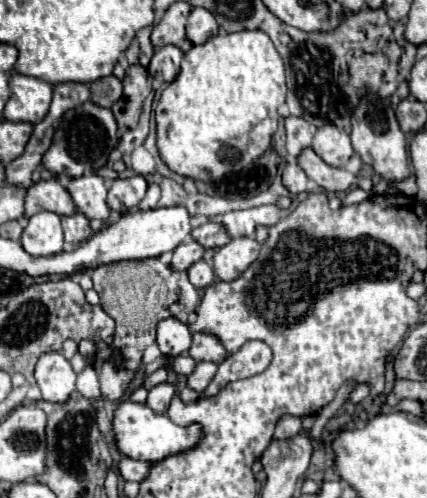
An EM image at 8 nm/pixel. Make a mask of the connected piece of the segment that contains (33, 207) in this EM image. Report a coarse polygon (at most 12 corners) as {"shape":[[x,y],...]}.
{"shape":[[56,176],[28,188],[28,216],[58,216],[78,208]]}

